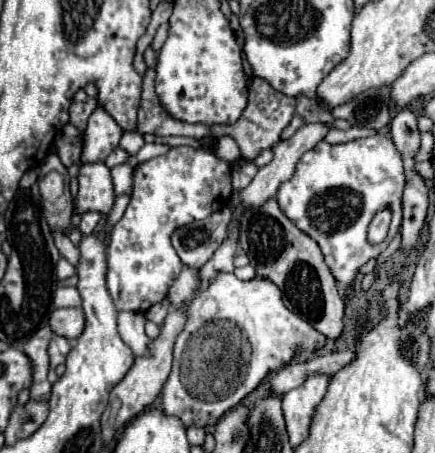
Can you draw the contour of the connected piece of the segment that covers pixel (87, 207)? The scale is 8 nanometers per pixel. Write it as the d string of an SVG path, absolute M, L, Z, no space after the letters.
M85 164L81 166L77 180L79 180L79 192L73 200L75 212L109 214L115 202L109 168L105 164Z

